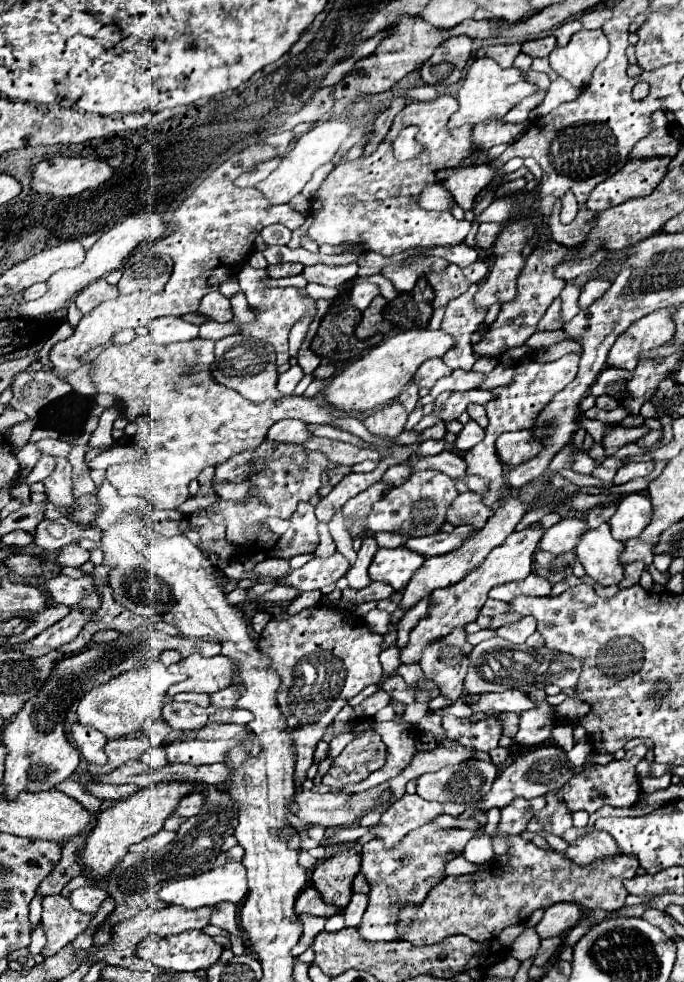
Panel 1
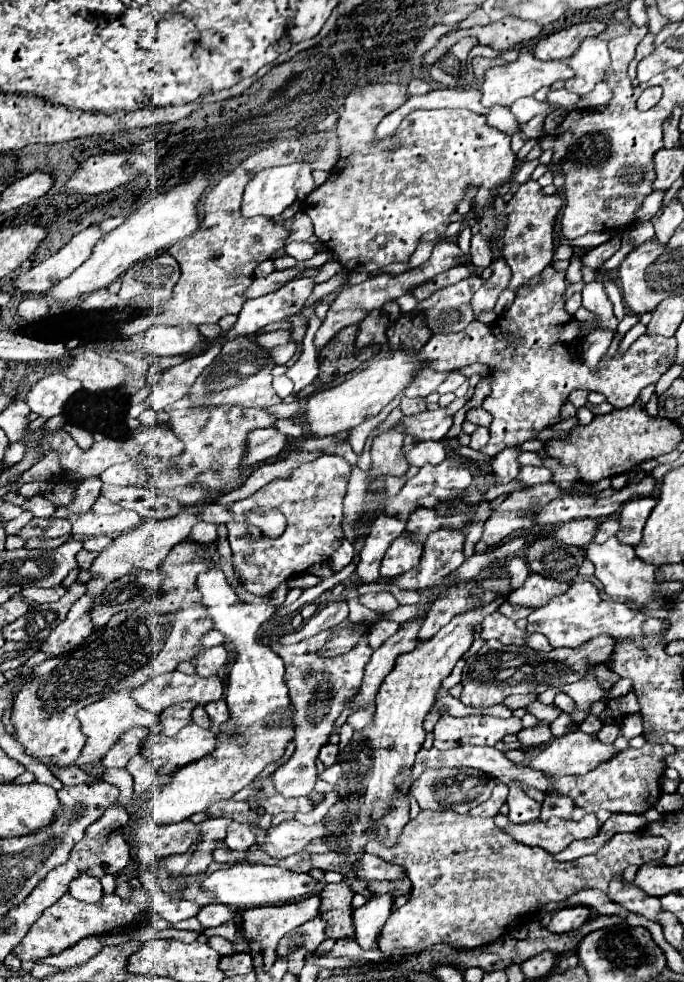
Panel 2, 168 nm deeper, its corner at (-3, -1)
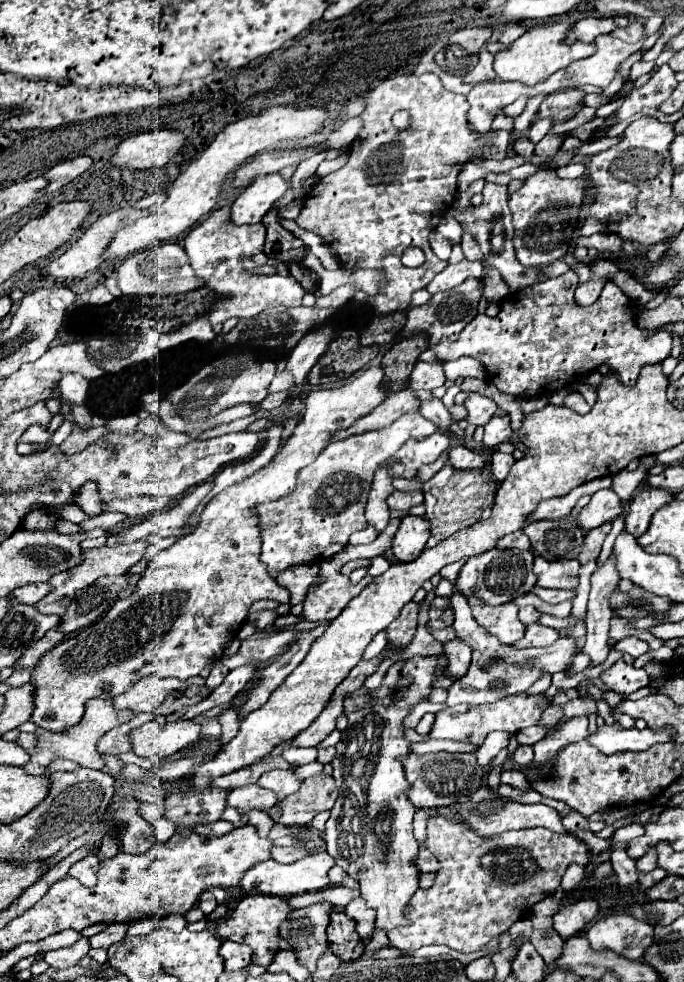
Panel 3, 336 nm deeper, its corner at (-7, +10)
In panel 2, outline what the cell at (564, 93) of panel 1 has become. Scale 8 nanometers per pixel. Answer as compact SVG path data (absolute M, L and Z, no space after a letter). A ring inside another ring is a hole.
M526 97L526 99L516 101L516 105L512 105L512 107L510 107L510 111L514 113L514 117L516 117L516 121L518 121L518 123L526 123L526 121L530 121L534 115L538 115L538 113L546 111L548 107L550 107L550 103L548 103L548 101L538 103L534 97Z

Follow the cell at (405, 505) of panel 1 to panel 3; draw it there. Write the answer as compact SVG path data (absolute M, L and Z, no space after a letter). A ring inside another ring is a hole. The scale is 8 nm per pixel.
M462 444L454 446L448 452L448 464L452 464L452 468L456 470L480 470L484 462L486 458L482 452L474 452L472 448L466 448Z

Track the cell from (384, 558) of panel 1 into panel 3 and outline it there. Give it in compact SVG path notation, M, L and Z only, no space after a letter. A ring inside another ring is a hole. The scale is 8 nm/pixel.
M404 516L400 528L392 540L392 552L398 562L412 562L418 554L422 554L426 542L430 538L428 520L418 516Z

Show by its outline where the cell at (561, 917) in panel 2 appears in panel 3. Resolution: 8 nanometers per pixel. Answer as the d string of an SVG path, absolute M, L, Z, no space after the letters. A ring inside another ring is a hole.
M576 900L564 908L560 908L554 916L554 930L564 938L572 938L578 932L586 930L588 922L598 914L598 902L596 900Z

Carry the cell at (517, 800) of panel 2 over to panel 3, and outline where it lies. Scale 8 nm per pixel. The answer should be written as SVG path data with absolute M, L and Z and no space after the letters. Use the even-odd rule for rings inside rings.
M504 770L502 772L502 782L504 784L510 784L510 786L522 790L522 792L528 792L530 790L528 780L526 780L526 776L520 770Z

